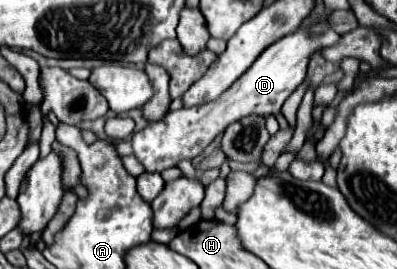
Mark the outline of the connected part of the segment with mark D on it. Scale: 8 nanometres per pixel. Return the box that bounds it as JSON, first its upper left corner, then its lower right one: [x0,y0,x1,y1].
[132,29,340,171]

